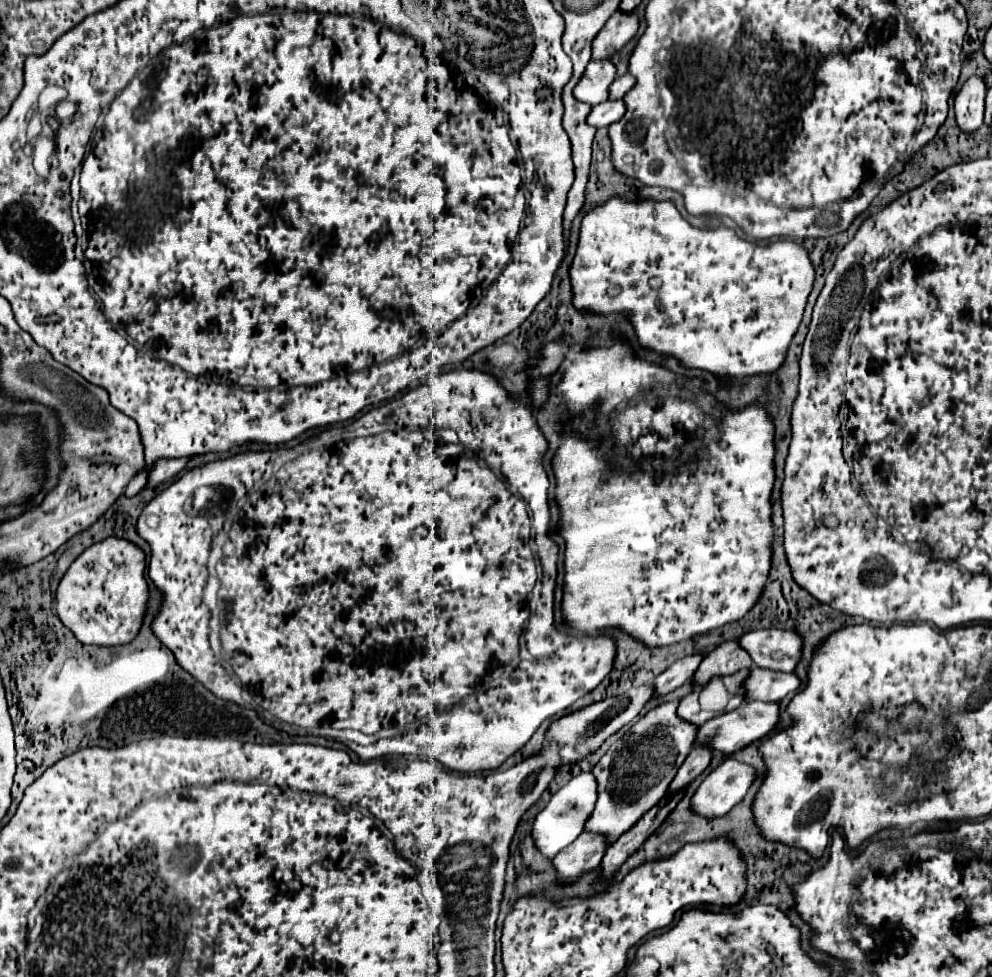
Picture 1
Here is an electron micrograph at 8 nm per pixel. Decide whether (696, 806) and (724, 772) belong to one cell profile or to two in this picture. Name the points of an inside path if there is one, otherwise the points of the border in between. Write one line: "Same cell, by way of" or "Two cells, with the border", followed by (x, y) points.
Same cell, by way of (704, 787)

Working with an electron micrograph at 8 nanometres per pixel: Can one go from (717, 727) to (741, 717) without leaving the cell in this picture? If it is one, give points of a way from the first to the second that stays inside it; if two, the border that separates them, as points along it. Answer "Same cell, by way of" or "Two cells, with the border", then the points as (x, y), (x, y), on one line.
Same cell, by way of (727, 719)

